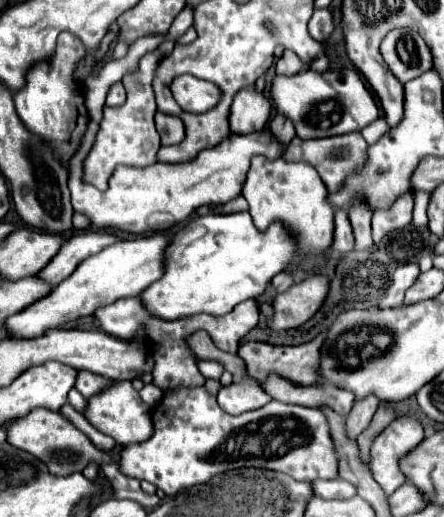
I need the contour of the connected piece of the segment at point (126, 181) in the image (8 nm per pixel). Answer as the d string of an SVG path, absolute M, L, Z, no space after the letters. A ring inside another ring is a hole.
M91 122L79 152L69 162L69 190L71 204L75 212L89 218L91 226L97 230L113 230L121 234L145 234L145 232L161 232L169 230L175 224L183 222L191 212L195 212L203 204L225 204L237 196L241 196L249 160L255 154L267 158L279 158L283 154L281 144L273 138L269 130L251 132L251 134L231 134L225 142L215 148L203 150L195 160L183 164L153 164L145 168L135 166L117 166L113 176L109 178L109 188L97 190L95 186L83 182L83 162L93 148L95 128L99 122Z

